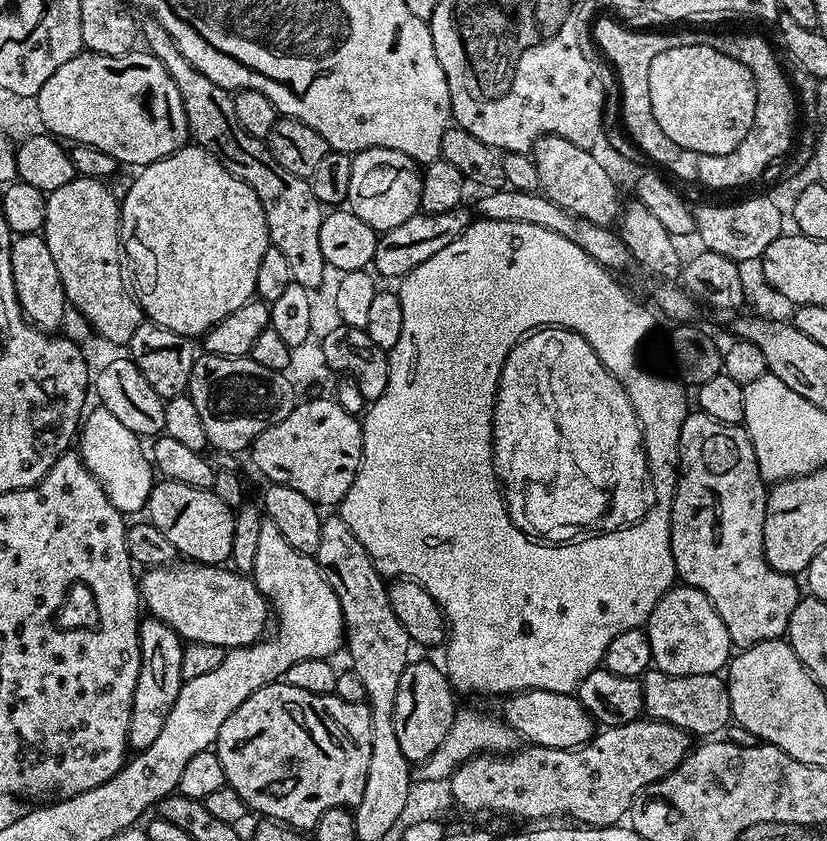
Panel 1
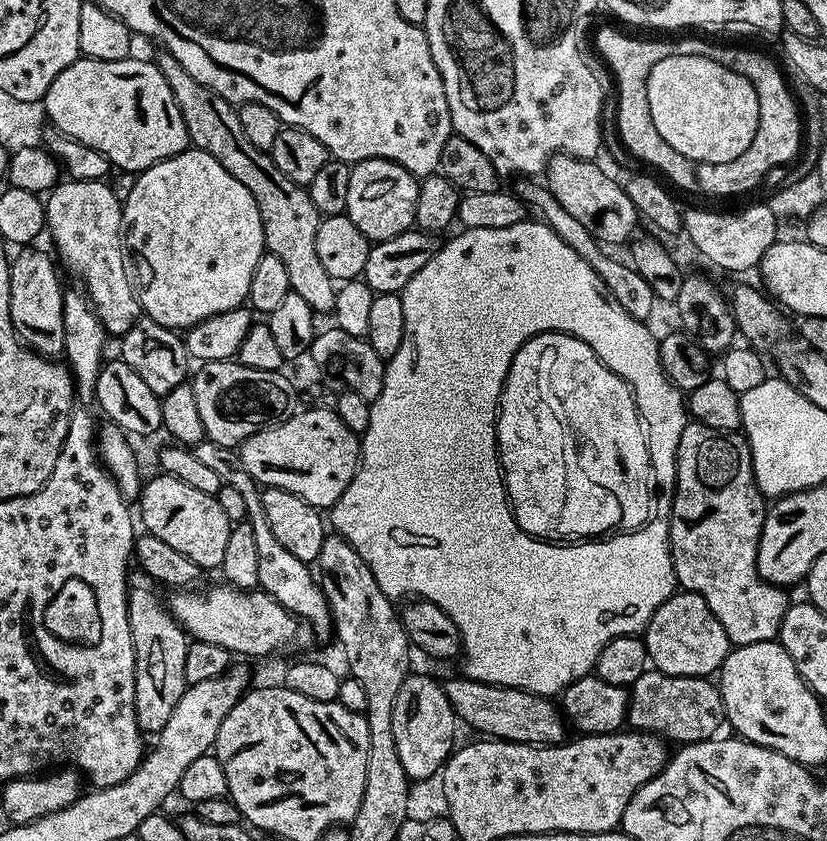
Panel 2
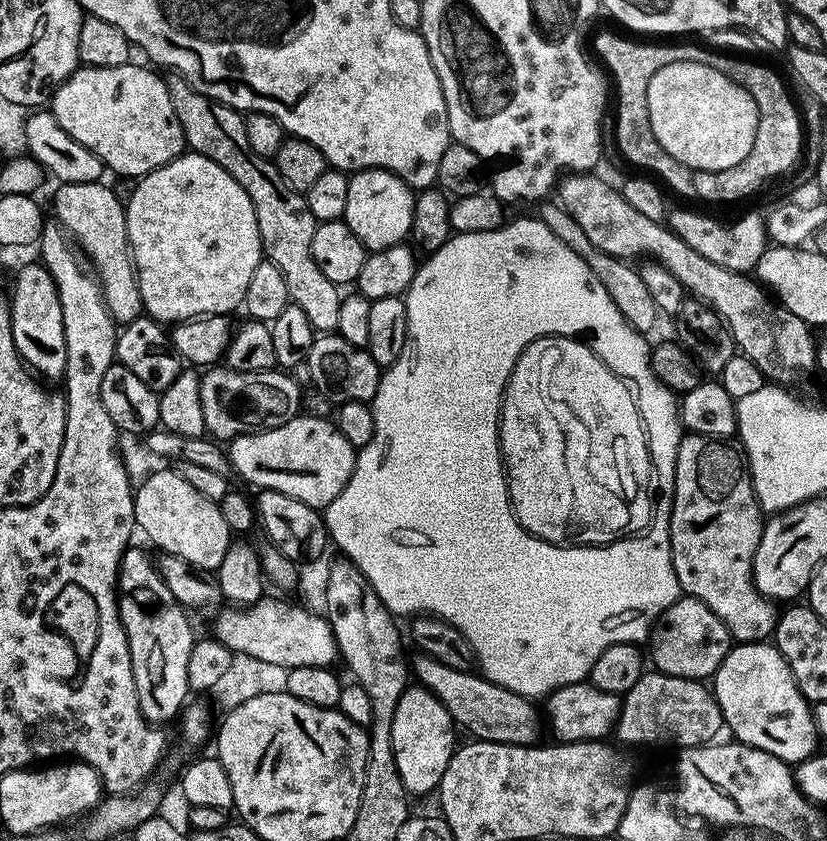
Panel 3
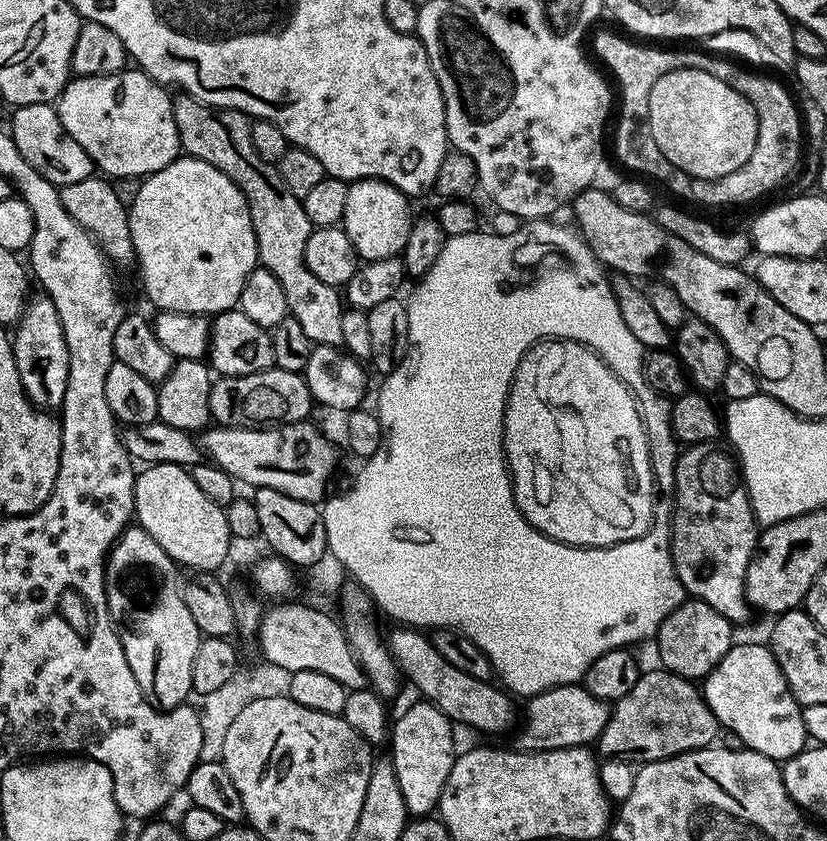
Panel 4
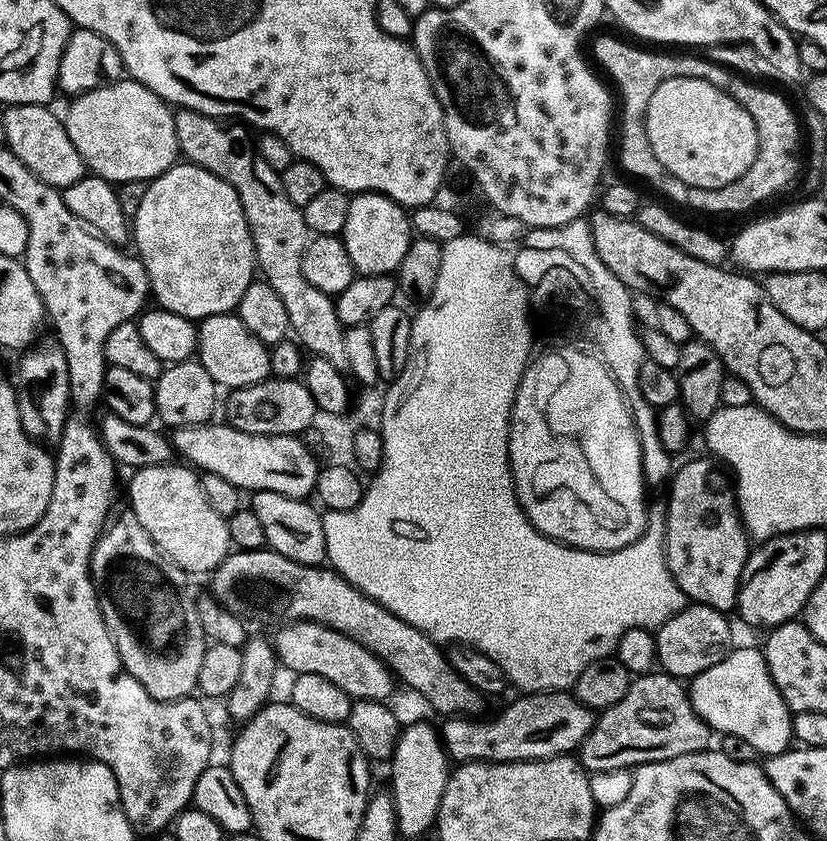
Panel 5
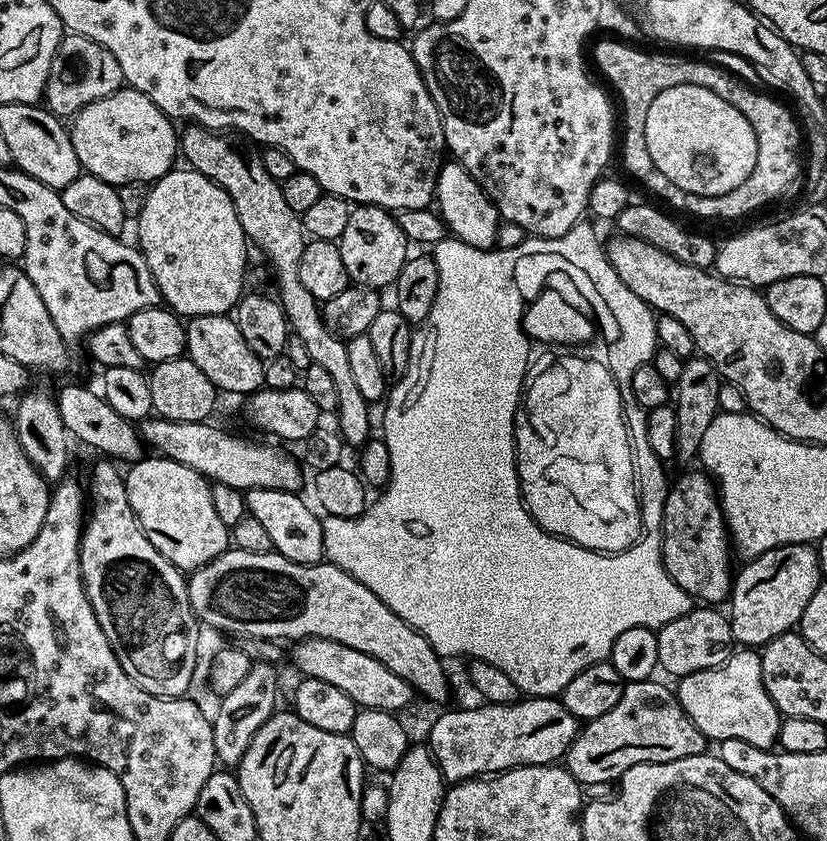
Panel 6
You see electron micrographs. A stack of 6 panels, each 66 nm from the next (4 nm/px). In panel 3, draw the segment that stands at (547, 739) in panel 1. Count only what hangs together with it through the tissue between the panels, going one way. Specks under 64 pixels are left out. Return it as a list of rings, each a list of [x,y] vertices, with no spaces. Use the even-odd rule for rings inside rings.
[[[427,654],[417,657],[410,664],[415,679],[417,676],[420,679],[417,681],[437,696],[457,725],[469,732],[469,737],[503,744],[530,744],[539,741],[542,712],[532,705],[535,703],[529,697],[498,686],[475,671],[454,670]]]

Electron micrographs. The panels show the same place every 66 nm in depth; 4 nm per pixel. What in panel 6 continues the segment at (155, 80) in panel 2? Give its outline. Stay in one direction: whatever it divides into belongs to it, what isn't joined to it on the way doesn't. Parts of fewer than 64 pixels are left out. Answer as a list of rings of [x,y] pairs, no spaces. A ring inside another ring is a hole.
[[[127,86],[106,98],[98,98],[98,102],[90,102],[90,106],[76,113],[70,135],[81,169],[107,184],[125,186],[139,180],[161,180],[173,171],[172,163],[178,160],[177,125],[146,94]]]

